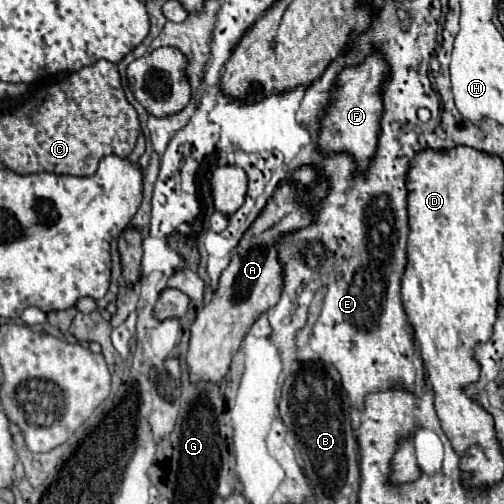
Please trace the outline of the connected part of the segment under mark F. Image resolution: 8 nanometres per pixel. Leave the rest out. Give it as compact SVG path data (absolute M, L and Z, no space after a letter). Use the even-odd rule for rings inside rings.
M373 53L361 63L359 67L343 69L337 79L337 89L333 93L333 103L327 117L319 129L319 145L327 151L347 151L359 163L359 169L367 167L369 159L377 147L377 133L379 133L379 119L383 113L381 93L379 87L387 77L387 63L379 53Z

